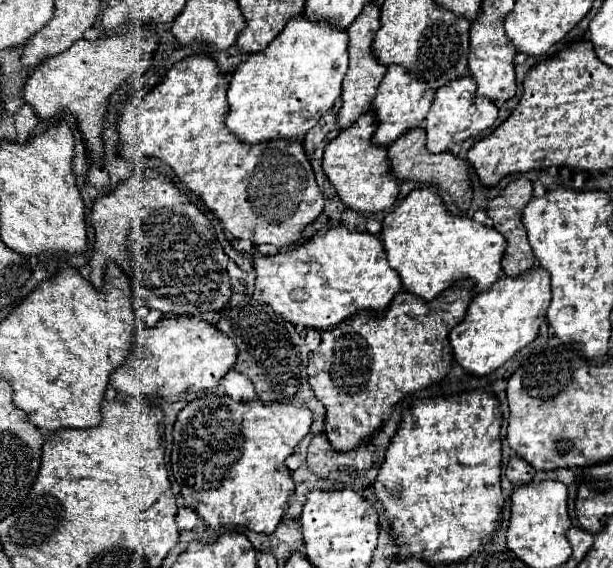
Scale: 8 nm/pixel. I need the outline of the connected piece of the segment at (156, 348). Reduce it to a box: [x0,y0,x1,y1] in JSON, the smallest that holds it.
[110,318,236,402]

